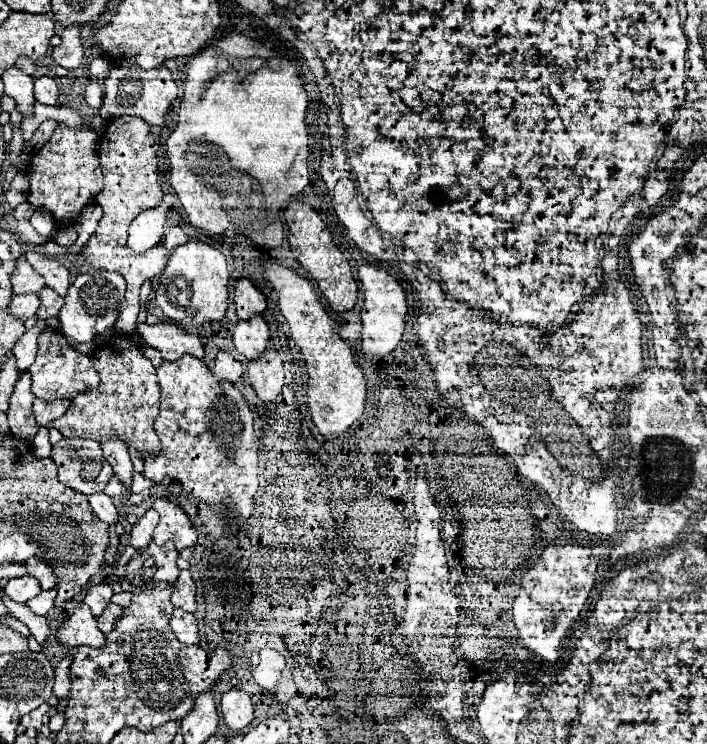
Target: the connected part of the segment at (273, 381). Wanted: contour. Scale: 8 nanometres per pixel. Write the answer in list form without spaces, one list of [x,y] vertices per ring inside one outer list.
[[[272,345],[258,359],[248,361],[248,381],[262,401],[278,399],[284,385],[284,365]]]

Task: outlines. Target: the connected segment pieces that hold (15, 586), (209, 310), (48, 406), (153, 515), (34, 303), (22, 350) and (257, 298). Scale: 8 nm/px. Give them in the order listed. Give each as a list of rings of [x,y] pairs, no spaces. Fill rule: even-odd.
[[[24,575],[18,579],[10,579],[8,585],[4,587],[4,593],[16,601],[16,603],[26,603],[30,599],[34,599],[40,593],[40,583],[32,577],[32,575]]]
[[[196,239],[174,249],[166,271],[160,275],[160,287],[156,291],[156,305],[168,319],[184,327],[200,327],[202,323],[222,319],[228,309],[228,265],[226,257]]]
[[[36,399],[34,401],[34,417],[38,425],[48,425],[50,421],[62,417],[66,413],[66,409],[70,407],[70,401],[66,399],[56,399],[56,401],[44,401],[44,399]]]
[[[148,509],[146,515],[142,519],[138,519],[138,523],[132,527],[132,535],[130,535],[130,545],[132,547],[148,547],[148,543],[152,541],[152,531],[158,525],[158,513],[156,509]]]
[[[26,293],[26,295],[14,295],[12,303],[10,303],[10,313],[22,321],[26,321],[28,317],[34,317],[36,311],[40,307],[40,299],[34,293]]]
[[[48,319],[48,321],[38,321],[32,329],[28,329],[14,345],[12,353],[16,357],[16,363],[18,363],[18,371],[28,371],[28,367],[34,363],[34,357],[36,357],[36,339],[42,331],[42,327],[60,327],[60,321],[58,319]]]
[[[246,277],[236,281],[234,303],[236,303],[236,313],[240,319],[250,319],[252,315],[260,315],[266,309],[264,295]]]

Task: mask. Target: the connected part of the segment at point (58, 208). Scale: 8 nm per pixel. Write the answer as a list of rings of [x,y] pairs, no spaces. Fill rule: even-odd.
[[[58,125],[50,141],[32,157],[26,175],[30,179],[28,203],[46,207],[60,227],[72,227],[78,223],[84,205],[94,199],[102,189],[102,169],[98,167],[98,135],[92,129],[72,129]]]

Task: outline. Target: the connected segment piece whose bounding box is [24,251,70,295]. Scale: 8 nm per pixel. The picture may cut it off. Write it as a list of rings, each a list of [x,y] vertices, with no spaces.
[[[26,251],[24,257],[28,263],[34,265],[34,269],[40,271],[50,289],[54,289],[58,295],[66,295],[70,287],[70,273],[58,259],[50,259],[44,253],[34,253],[34,251]]]

